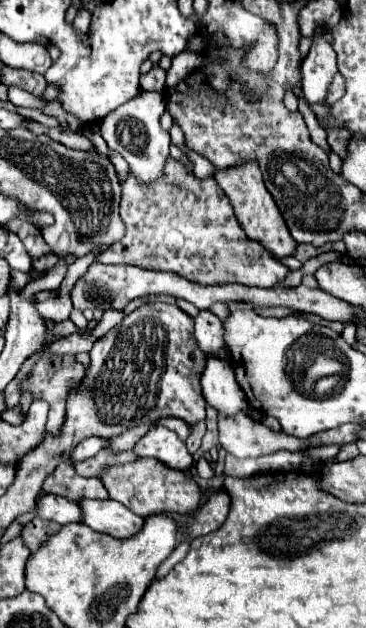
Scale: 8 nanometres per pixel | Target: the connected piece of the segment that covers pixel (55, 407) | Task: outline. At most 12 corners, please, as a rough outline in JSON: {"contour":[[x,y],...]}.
{"contour":[[84,365],[64,375],[28,375],[20,391],[50,405],[46,431],[58,435],[66,397],[84,377]]}

